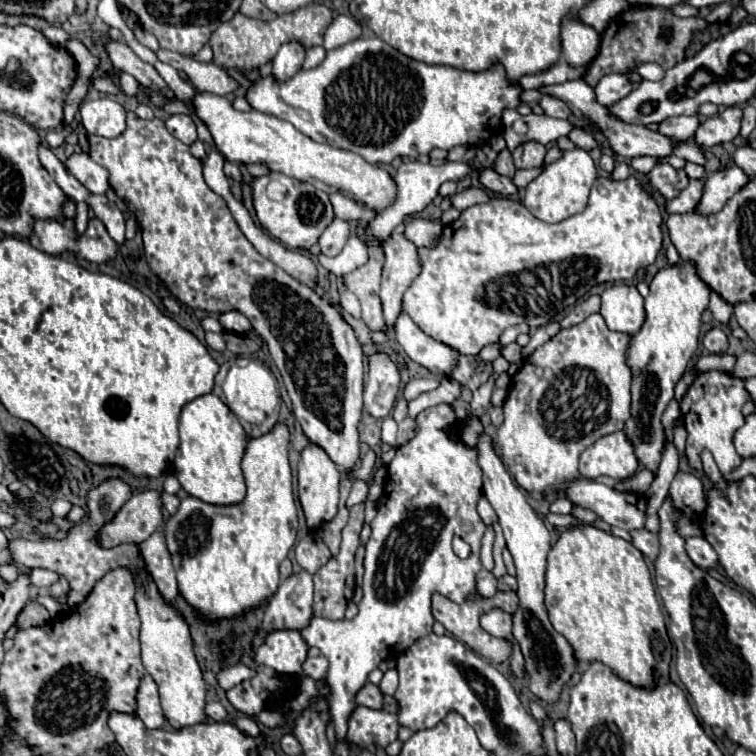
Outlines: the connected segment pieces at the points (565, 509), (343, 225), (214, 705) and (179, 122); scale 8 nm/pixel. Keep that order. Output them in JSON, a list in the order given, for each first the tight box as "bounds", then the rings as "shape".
[{"bounds":[549,499,573,515],"shape":[[[555,499],[551,505],[549,505],[549,511],[551,513],[561,513],[561,515],[569,515],[573,509],[573,503],[569,499]]]},{"bounds":[319,217,351,257],"shape":[[[335,217],[333,223],[319,237],[319,247],[321,247],[321,251],[325,255],[333,257],[333,255],[337,255],[345,247],[349,235],[351,235],[351,225],[347,221]]]},{"bounds":[205,701,227,721],"shape":[[[217,701],[207,703],[207,705],[205,705],[205,713],[207,713],[207,717],[213,719],[213,721],[225,721],[225,717],[227,717],[225,707],[223,707],[221,703],[217,703]]]},{"bounds":[165,115,197,145],"shape":[[[171,115],[167,121],[165,121],[165,127],[169,129],[169,133],[183,141],[185,145],[191,145],[197,141],[197,127],[195,127],[195,121],[191,115]]]}]

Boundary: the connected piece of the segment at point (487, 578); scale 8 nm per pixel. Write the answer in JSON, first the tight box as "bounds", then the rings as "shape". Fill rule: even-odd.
{"bounds":[477,569,497,597],"shape":[[[483,569],[479,575],[477,575],[477,589],[483,597],[493,597],[493,593],[497,591],[497,579],[493,577],[491,571]]]}

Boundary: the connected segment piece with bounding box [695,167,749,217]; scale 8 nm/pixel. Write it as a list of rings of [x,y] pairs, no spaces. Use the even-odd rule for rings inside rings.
[[[727,167],[709,175],[695,211],[703,217],[721,211],[729,197],[733,197],[733,193],[737,193],[737,189],[745,185],[745,181],[749,181],[749,177],[745,177],[745,173],[741,173],[741,169],[737,167]]]

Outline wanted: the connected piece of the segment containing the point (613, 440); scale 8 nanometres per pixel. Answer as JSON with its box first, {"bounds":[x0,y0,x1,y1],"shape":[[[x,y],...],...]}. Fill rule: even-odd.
{"bounds":[579,431,641,479],"shape":[[[615,431],[611,435],[601,437],[581,453],[579,473],[587,479],[599,475],[627,479],[637,471],[639,465],[641,463],[635,457],[635,447],[627,439],[625,431]]]}

